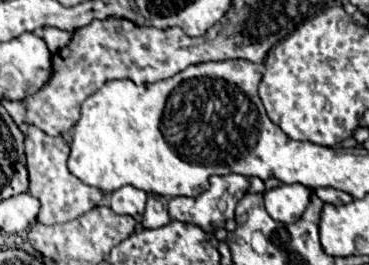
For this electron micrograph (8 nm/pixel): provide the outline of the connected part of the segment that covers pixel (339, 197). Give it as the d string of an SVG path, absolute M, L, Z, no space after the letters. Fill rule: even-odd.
M319 188L319 190L315 190L315 194L317 194L323 202L333 204L333 206L349 204L349 202L353 200L347 192L343 192L343 190L335 190L335 188Z

